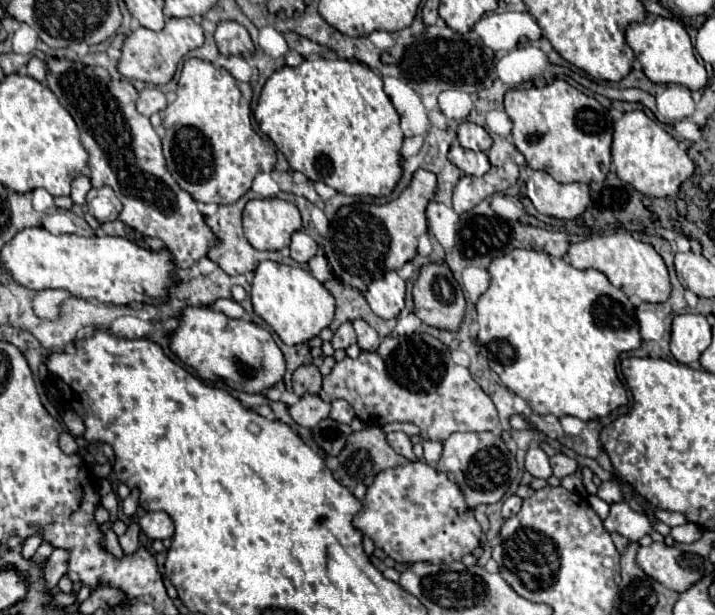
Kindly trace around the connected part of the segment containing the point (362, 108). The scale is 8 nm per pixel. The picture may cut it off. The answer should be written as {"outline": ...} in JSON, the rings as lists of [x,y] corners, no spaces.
{"outline":[[[303,60],[301,66],[283,66],[263,86],[255,108],[259,130],[269,136],[285,154],[289,166],[303,172],[313,182],[325,182],[347,196],[391,196],[401,180],[401,144],[399,114],[383,90],[383,78],[373,70],[349,60]]]}

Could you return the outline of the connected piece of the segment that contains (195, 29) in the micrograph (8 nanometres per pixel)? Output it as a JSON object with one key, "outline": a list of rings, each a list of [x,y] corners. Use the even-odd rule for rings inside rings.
{"outline":[[[169,18],[161,32],[137,28],[123,42],[119,72],[129,80],[135,78],[135,80],[143,80],[143,82],[149,82],[149,84],[155,84],[155,86],[167,84],[173,78],[179,60],[189,50],[199,48],[199,46],[203,46],[203,30],[193,18]]]}

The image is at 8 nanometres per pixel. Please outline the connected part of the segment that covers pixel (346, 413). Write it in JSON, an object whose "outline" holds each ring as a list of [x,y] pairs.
{"outline":[[[333,400],[331,402],[331,414],[329,414],[329,418],[337,420],[337,422],[343,422],[343,424],[351,424],[351,420],[355,418],[355,412],[349,406],[349,402],[345,402],[345,400]]]}

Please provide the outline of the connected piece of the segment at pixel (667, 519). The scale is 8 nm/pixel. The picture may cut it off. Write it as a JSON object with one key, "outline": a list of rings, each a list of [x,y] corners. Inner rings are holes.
{"outline":[[[647,504],[653,512],[655,512],[655,516],[661,520],[661,522],[665,522],[667,526],[679,526],[679,524],[685,524],[687,520],[681,516],[681,514],[673,514],[673,512],[663,512],[663,510],[657,510],[657,508],[653,508],[651,504]]]}

